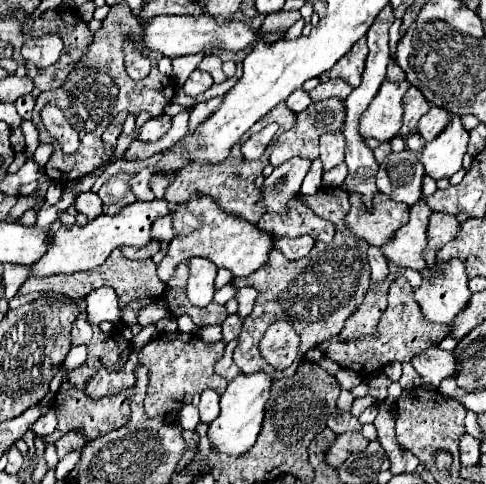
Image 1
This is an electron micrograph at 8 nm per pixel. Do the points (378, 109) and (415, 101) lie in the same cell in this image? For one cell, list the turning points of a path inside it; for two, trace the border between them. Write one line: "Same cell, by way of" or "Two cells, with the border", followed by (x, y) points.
Two cells, with the border (400, 132), (404, 116), (402, 99), (403, 96), (407, 93), (407, 90), (412, 85)

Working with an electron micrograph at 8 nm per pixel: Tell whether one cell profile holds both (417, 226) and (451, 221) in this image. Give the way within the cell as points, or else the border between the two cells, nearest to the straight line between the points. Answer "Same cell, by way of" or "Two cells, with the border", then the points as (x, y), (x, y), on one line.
Two cells, with the border (428, 267), (424, 251), (426, 251), (428, 244), (427, 228), (431, 214), (434, 211)

